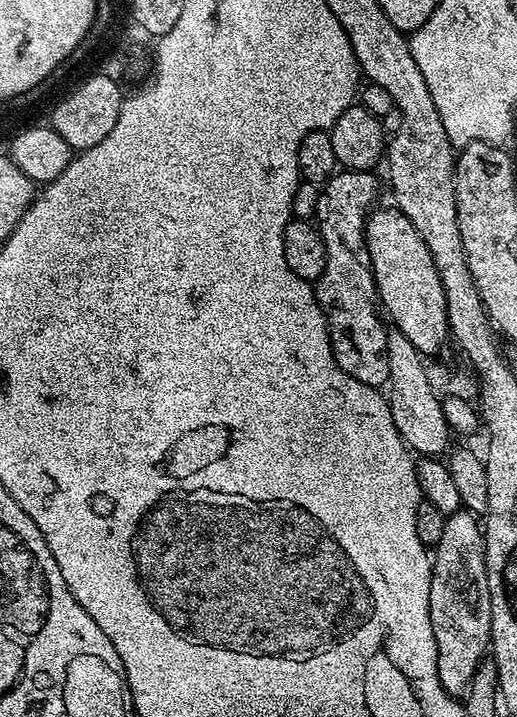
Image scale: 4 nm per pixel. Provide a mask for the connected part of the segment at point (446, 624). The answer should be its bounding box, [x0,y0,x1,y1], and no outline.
[430,510,492,697]

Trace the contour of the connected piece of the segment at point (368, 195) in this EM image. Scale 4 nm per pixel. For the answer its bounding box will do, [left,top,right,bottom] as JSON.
[314,170,390,388]

